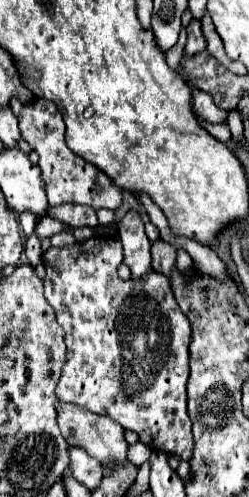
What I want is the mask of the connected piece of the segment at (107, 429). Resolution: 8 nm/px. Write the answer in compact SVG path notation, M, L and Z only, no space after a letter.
M61 404L57 408L57 414L59 414L57 422L59 422L61 434L63 434L63 438L67 440L69 446L83 448L89 456L93 456L101 464L105 464L107 470L115 470L119 466L131 464L129 458L127 458L129 444L125 440L125 430L117 422L109 420L107 416L97 416L93 412L87 412L85 408L79 408L79 406L73 406L73 404Z

